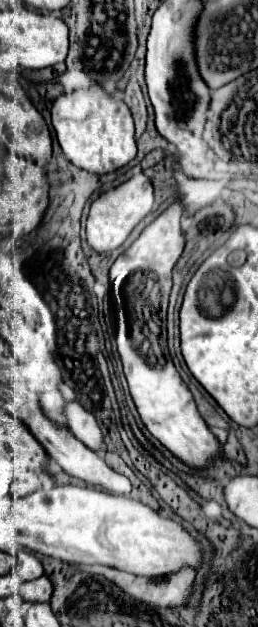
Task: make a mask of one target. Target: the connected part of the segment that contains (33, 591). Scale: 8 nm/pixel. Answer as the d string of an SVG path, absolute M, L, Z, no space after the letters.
M39 577L35 581L27 581L23 583L21 587L21 597L29 603L35 603L35 601L49 601L51 599L51 591L53 591L53 585L47 577Z

